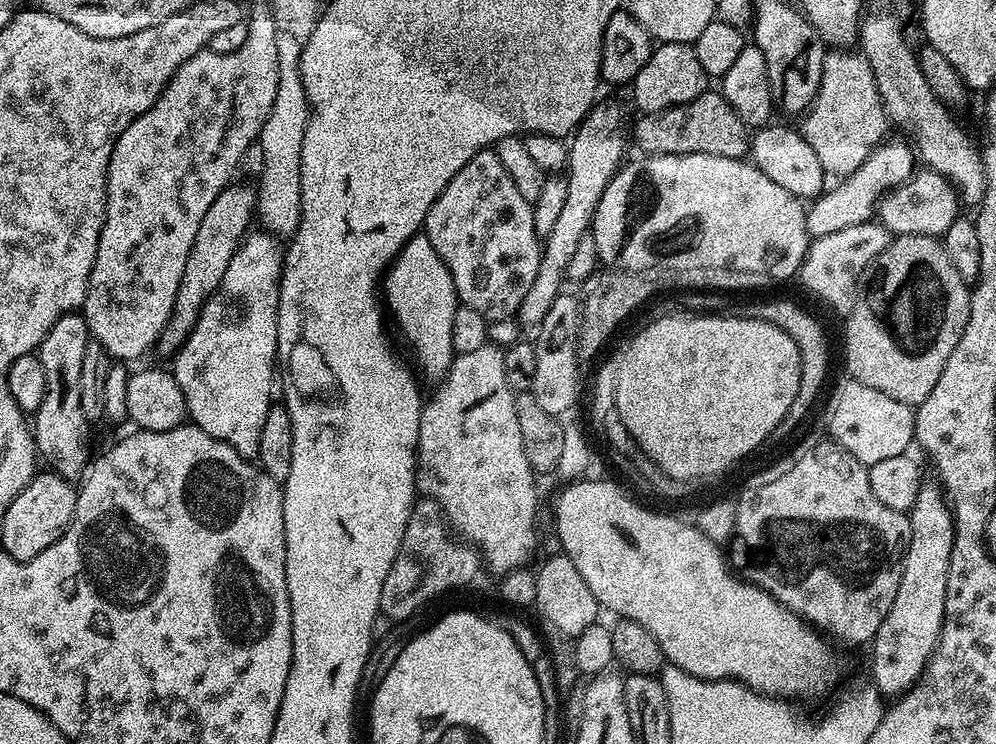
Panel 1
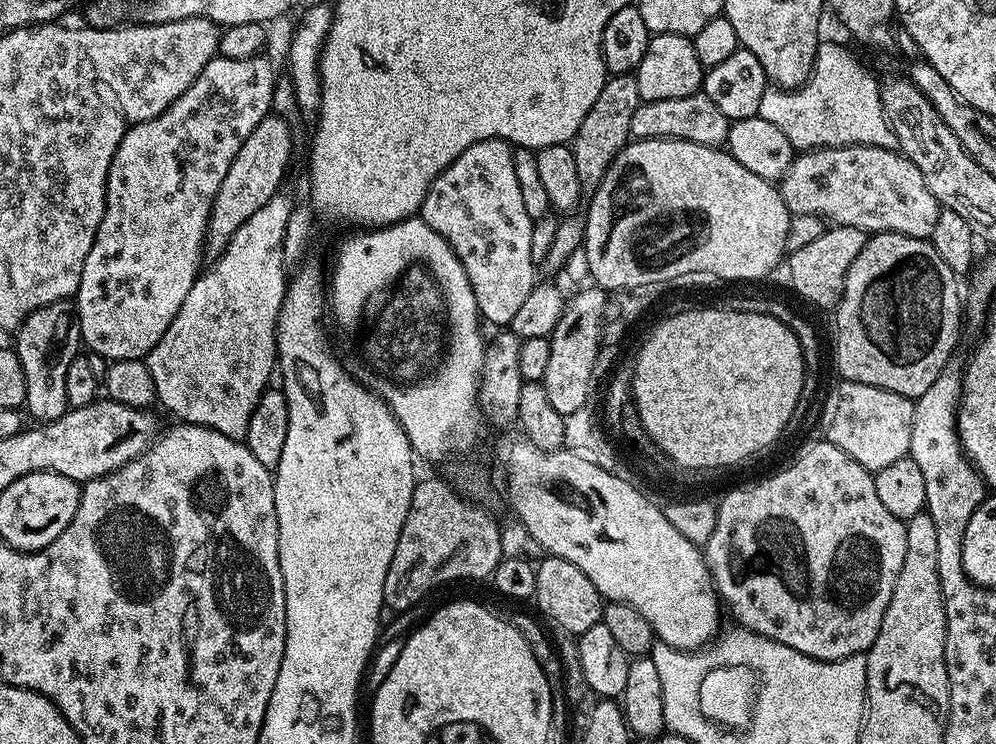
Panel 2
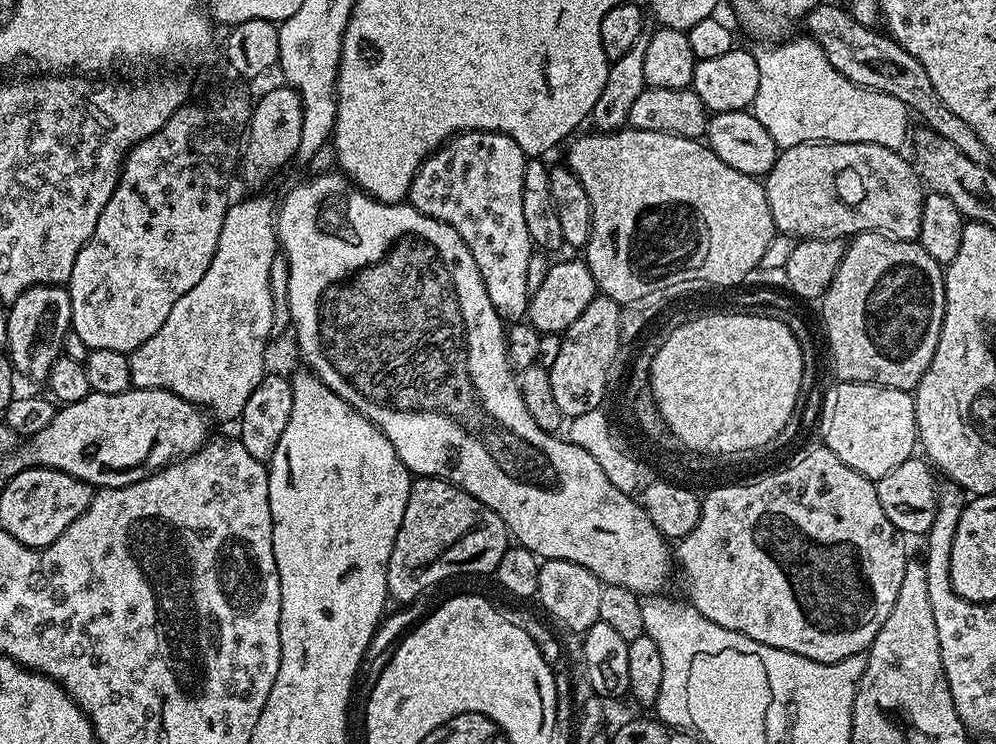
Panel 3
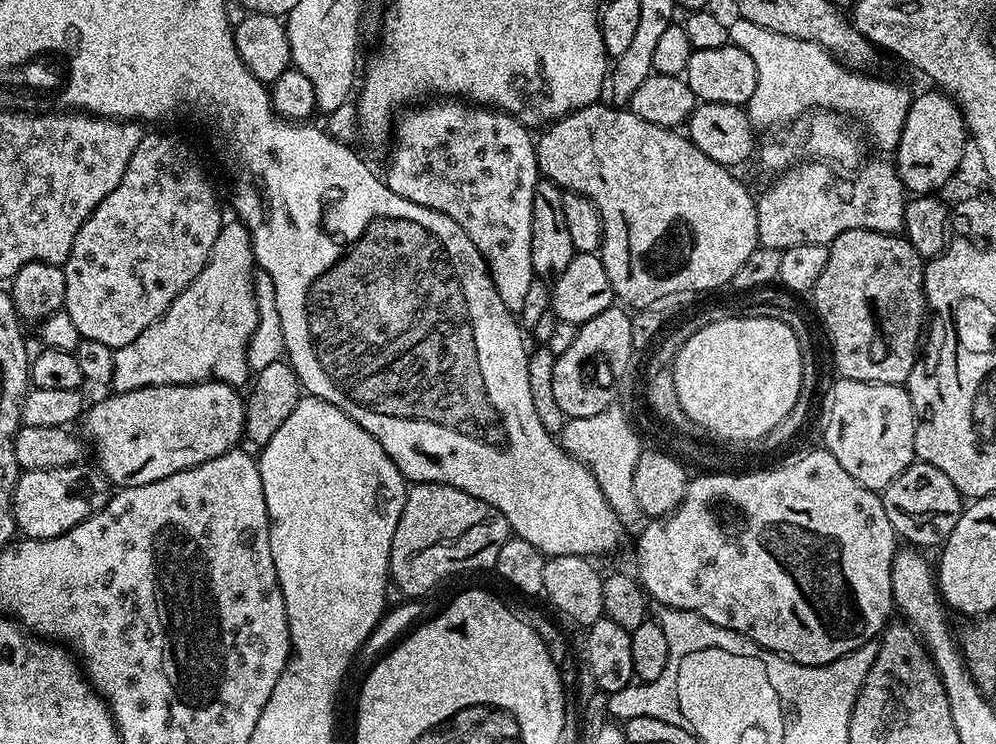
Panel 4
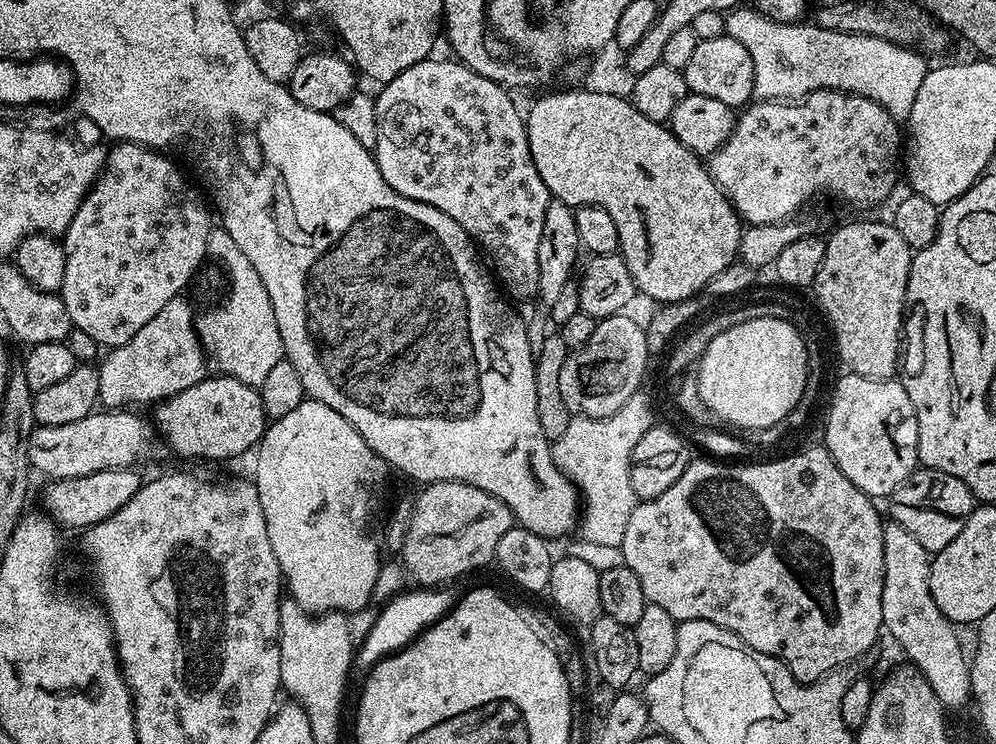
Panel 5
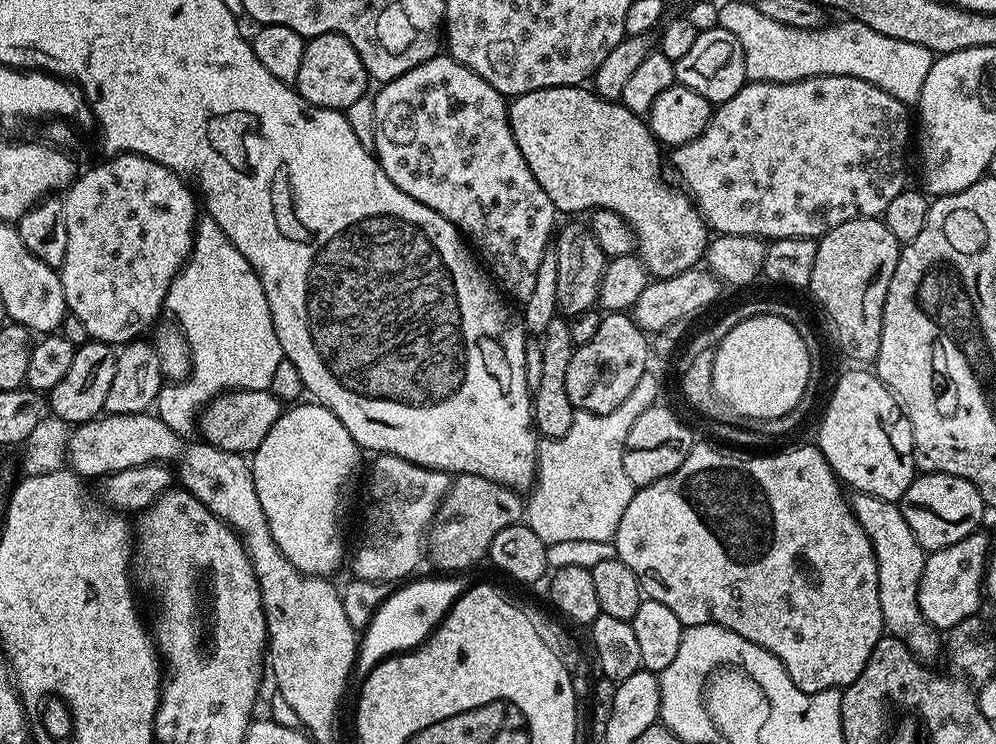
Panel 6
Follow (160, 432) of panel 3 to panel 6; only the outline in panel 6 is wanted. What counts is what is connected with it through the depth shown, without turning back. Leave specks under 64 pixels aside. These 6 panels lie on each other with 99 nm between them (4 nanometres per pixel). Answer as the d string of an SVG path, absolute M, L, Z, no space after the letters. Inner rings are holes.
M238 390L223 392L210 403L204 405L198 416L198 432L207 443L215 448L251 454L260 447L262 438L270 434L270 426L278 422L282 411L282 401L271 390Z

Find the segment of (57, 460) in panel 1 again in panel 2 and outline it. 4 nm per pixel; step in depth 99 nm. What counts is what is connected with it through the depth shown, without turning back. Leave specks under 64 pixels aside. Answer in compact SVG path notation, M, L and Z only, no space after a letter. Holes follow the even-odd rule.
M71 299L59 300L34 310L20 323L20 327L14 333L14 339L14 351L22 362L22 374L26 374L26 412L29 412L36 422L62 418L69 409L66 402L66 372L70 370L70 362L74 362L74 358L82 352L80 320L76 316L75 303Z

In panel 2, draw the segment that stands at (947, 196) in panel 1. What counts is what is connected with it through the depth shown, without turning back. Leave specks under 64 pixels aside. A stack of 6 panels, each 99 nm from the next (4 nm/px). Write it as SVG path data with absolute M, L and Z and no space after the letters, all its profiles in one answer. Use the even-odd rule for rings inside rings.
M847 144L841 148L804 150L785 170L778 187L793 216L819 216L829 225L854 226L865 234L897 232L910 238L931 238L941 206L930 194L922 170L899 151Z

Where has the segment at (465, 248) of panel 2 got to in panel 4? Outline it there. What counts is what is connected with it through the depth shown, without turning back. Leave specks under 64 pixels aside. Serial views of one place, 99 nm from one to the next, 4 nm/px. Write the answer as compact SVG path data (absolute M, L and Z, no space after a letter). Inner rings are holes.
M452 98L434 102L420 108L411 107L397 119L392 132L396 150L388 164L386 183L394 194L454 218L466 230L466 238L483 254L498 296L510 311L518 314L535 278L530 259L534 190L540 179L535 139L527 125L499 109Z

